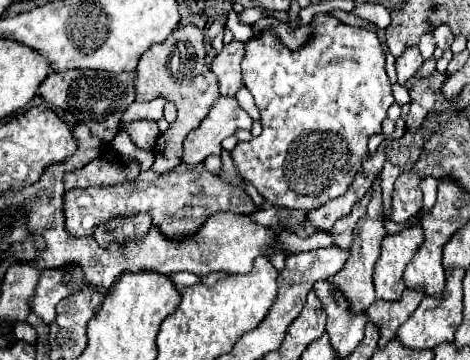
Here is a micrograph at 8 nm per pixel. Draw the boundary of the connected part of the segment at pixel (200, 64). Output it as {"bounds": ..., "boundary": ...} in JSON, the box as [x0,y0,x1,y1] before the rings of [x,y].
{"bounds":[135,26,219,174],"boundary":[[[195,26],[177,28],[171,32],[171,36],[165,42],[155,44],[151,50],[147,50],[137,66],[135,92],[137,92],[137,102],[149,102],[153,98],[167,96],[167,100],[173,102],[177,108],[177,120],[171,124],[167,132],[161,134],[159,146],[155,146],[153,170],[159,174],[169,172],[171,168],[181,164],[185,136],[201,124],[215,98],[219,98],[217,78],[211,72],[211,68],[205,64],[203,32]]]}

